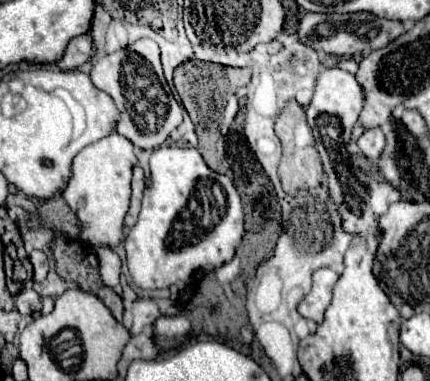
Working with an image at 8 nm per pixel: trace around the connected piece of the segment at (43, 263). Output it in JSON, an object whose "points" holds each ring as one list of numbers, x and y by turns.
{"points":[[33,250,33,252,29,254,29,260,31,260,31,264,33,264,33,280,35,280,35,282,45,280,45,276,47,276,47,272,49,272,49,258,47,258,47,254,41,252,41,250]]}

